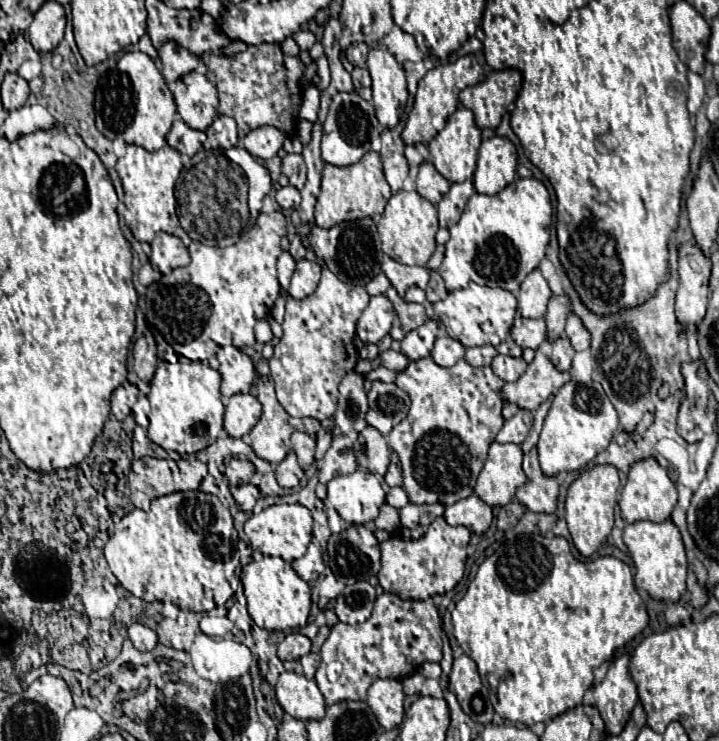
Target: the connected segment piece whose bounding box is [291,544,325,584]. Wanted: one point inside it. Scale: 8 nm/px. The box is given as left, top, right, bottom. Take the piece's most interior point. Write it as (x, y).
(309, 567)

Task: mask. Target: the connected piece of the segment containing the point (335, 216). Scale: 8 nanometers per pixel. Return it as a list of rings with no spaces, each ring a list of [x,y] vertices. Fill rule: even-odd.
[[[367,152],[357,164],[351,166],[333,166],[324,162],[321,192],[315,204],[315,224],[321,228],[331,228],[345,220],[373,218],[377,220],[383,214],[385,204],[391,198],[391,188],[383,176],[383,162],[379,152]]]

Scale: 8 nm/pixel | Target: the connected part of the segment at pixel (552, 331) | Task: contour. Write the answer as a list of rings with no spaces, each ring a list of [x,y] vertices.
[[[567,294],[551,296],[551,300],[549,300],[549,312],[547,312],[547,316],[545,316],[549,340],[555,340],[555,338],[559,338],[559,336],[563,334],[567,316],[569,316],[571,312],[573,312],[573,304],[571,304],[571,300],[569,300]]]

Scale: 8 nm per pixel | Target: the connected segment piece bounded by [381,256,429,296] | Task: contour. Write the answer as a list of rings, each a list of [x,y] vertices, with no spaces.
[[[389,256],[383,260],[381,270],[389,278],[391,286],[399,292],[399,296],[405,296],[407,288],[411,286],[419,286],[425,290],[429,284],[429,272],[423,266],[405,266],[405,264],[391,260]]]

